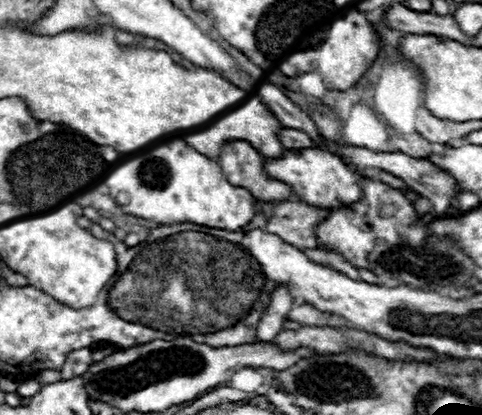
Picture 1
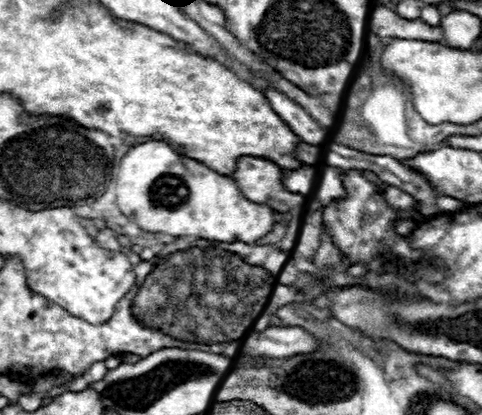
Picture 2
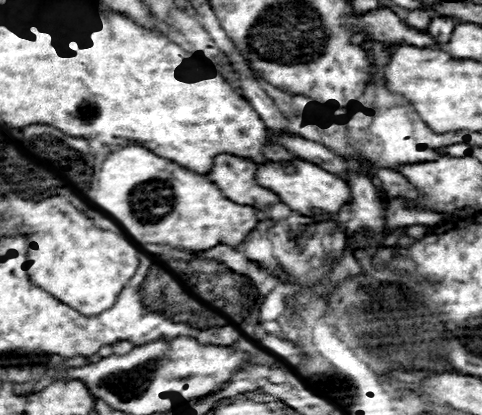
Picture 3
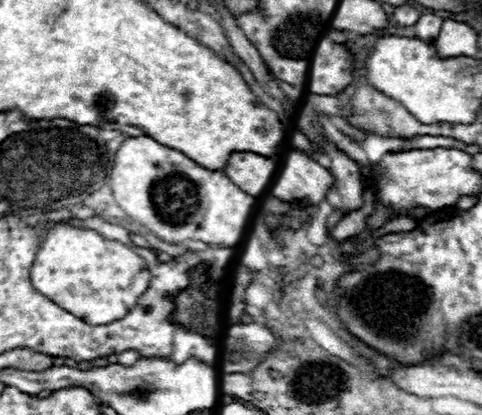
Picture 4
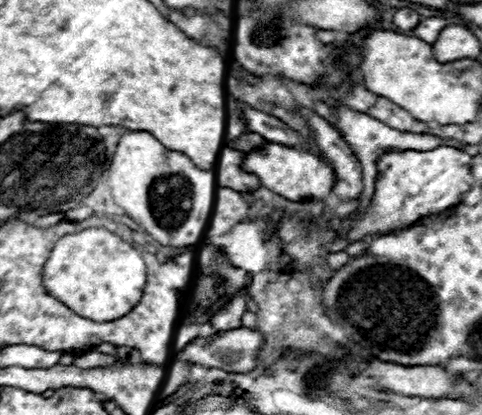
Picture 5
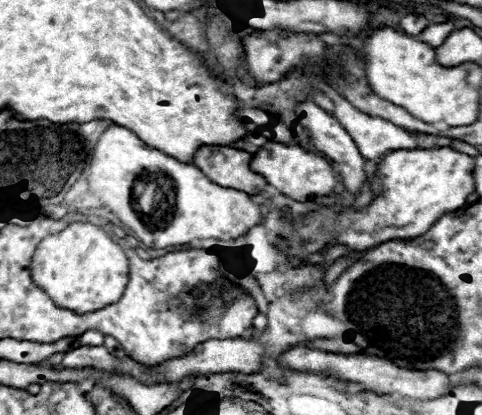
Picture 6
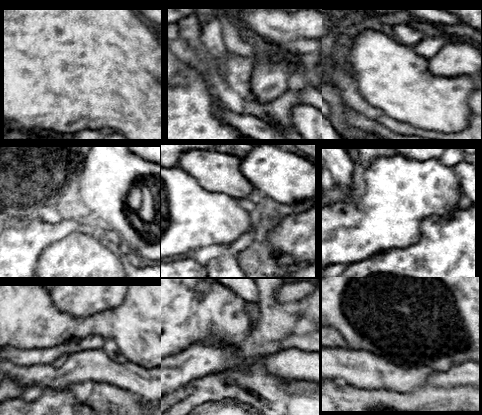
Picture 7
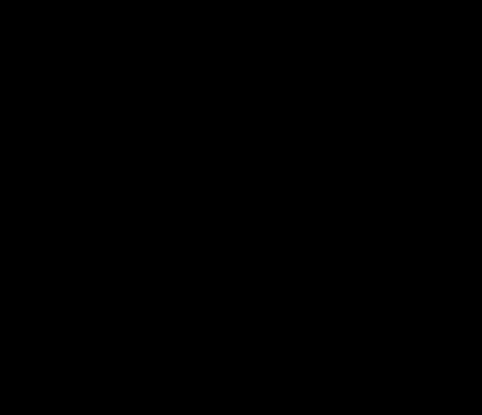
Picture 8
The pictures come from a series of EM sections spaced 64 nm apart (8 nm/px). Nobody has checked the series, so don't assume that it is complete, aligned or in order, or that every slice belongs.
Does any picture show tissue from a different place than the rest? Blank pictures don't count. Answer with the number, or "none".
none

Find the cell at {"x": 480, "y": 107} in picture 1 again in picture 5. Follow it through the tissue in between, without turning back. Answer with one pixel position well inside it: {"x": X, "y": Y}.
{"x": 398, "y": 67}

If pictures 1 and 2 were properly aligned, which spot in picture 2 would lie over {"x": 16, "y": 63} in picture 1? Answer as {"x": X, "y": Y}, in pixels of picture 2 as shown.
{"x": 14, "y": 55}

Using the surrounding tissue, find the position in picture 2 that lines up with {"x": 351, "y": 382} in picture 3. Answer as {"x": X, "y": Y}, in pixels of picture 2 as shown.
{"x": 348, "y": 368}

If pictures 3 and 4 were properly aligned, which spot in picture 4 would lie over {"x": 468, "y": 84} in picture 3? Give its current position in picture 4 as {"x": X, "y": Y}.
{"x": 459, "y": 78}

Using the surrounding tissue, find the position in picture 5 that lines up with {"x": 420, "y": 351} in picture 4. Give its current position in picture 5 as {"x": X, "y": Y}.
{"x": 417, "y": 350}

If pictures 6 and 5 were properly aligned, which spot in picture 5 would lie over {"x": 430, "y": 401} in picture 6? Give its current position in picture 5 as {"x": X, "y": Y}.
{"x": 421, "y": 399}

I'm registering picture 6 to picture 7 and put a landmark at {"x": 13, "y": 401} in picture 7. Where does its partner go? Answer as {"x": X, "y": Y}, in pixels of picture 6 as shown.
{"x": 13, "y": 392}

